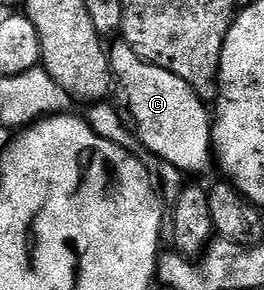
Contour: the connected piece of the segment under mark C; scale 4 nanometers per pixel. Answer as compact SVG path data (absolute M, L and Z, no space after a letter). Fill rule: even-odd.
M123 40L110 45L108 52L116 85L119 90L121 86L129 105L128 117L136 141L142 142L152 157L171 164L182 175L207 173L209 165L212 167L215 162L210 107L201 101L187 80L179 80L175 72L167 72L167 68L143 61Z

